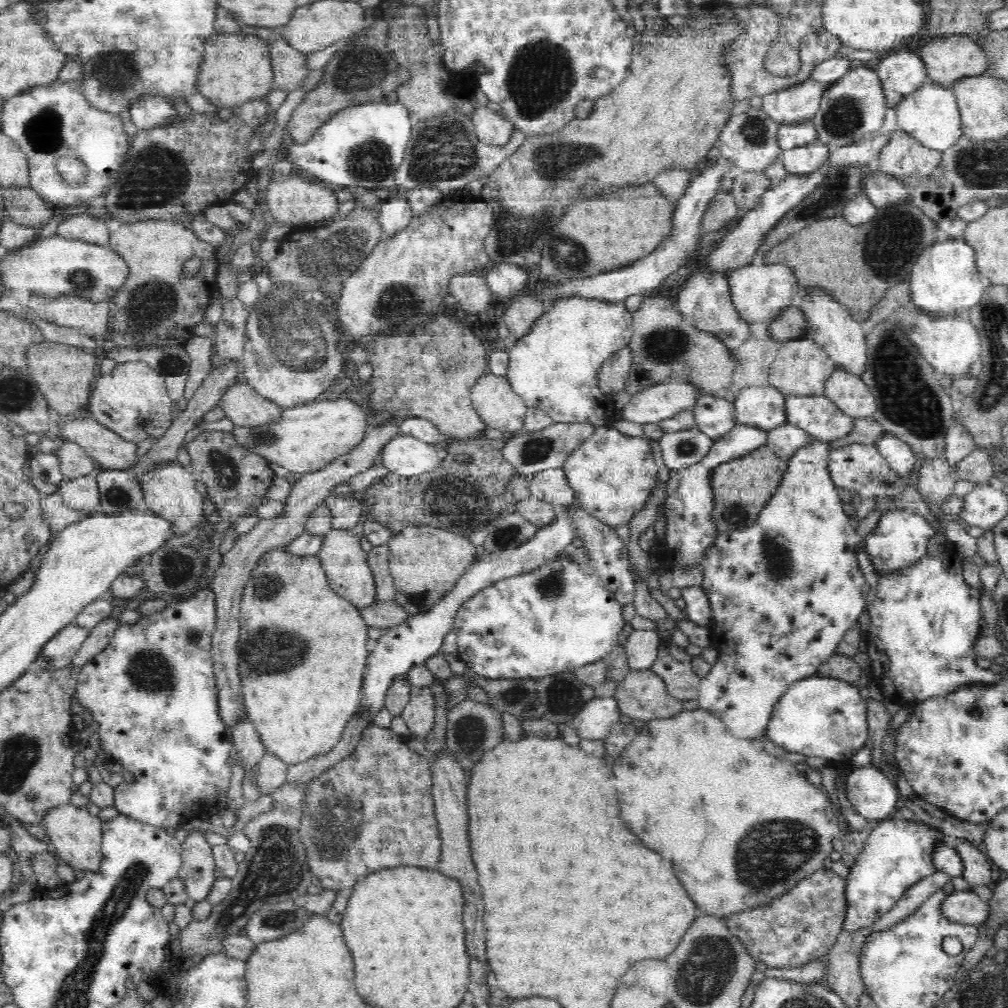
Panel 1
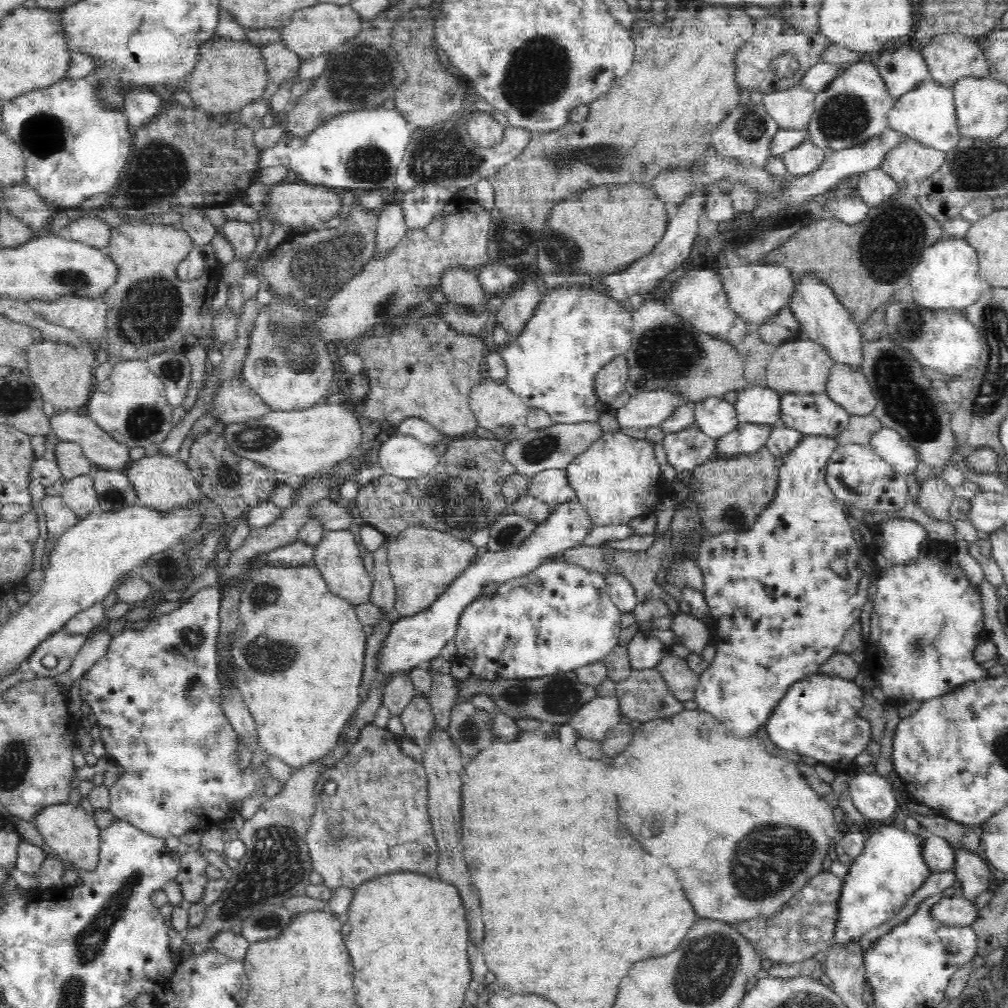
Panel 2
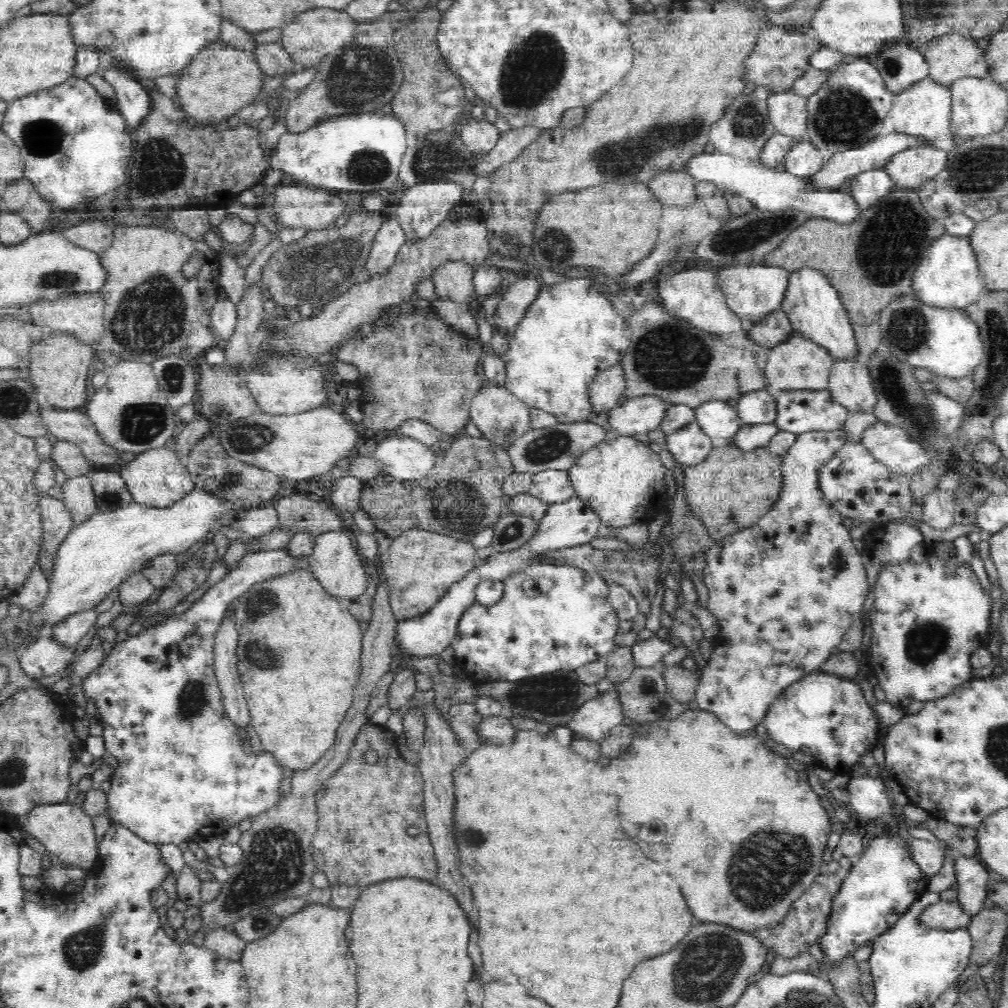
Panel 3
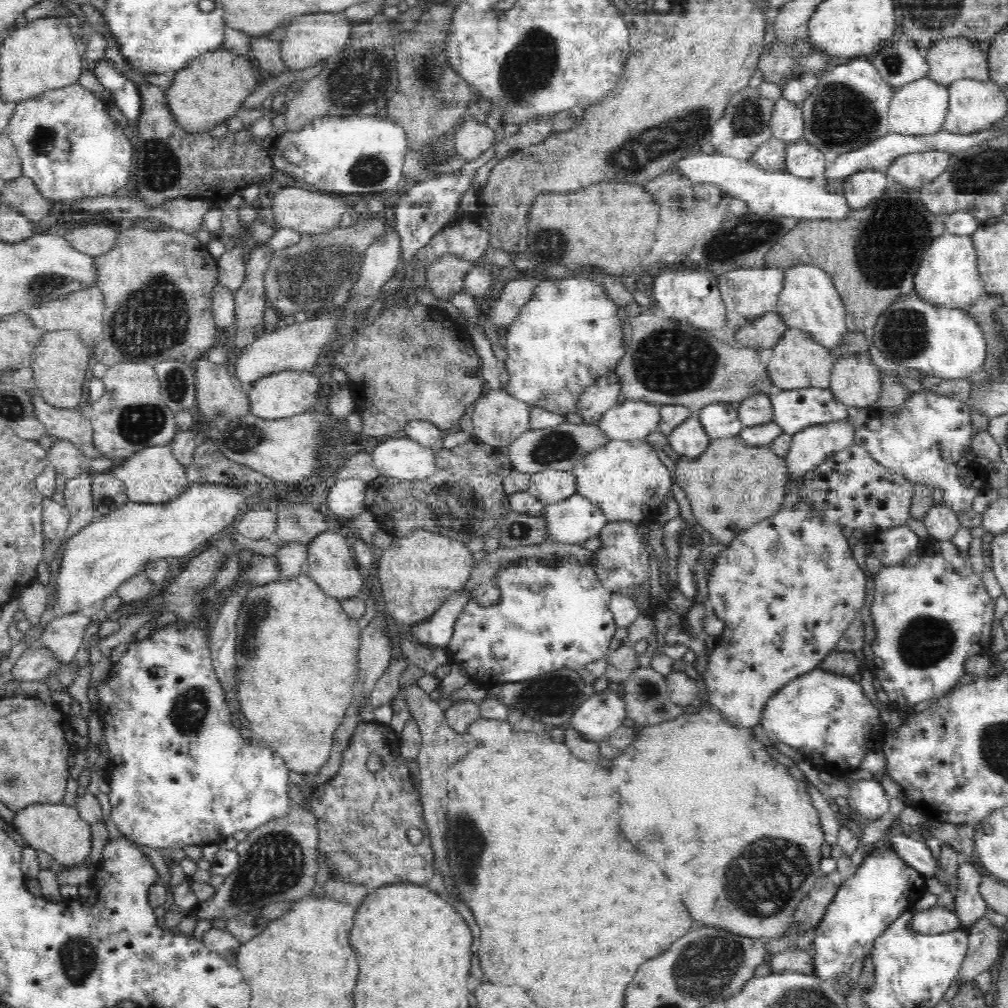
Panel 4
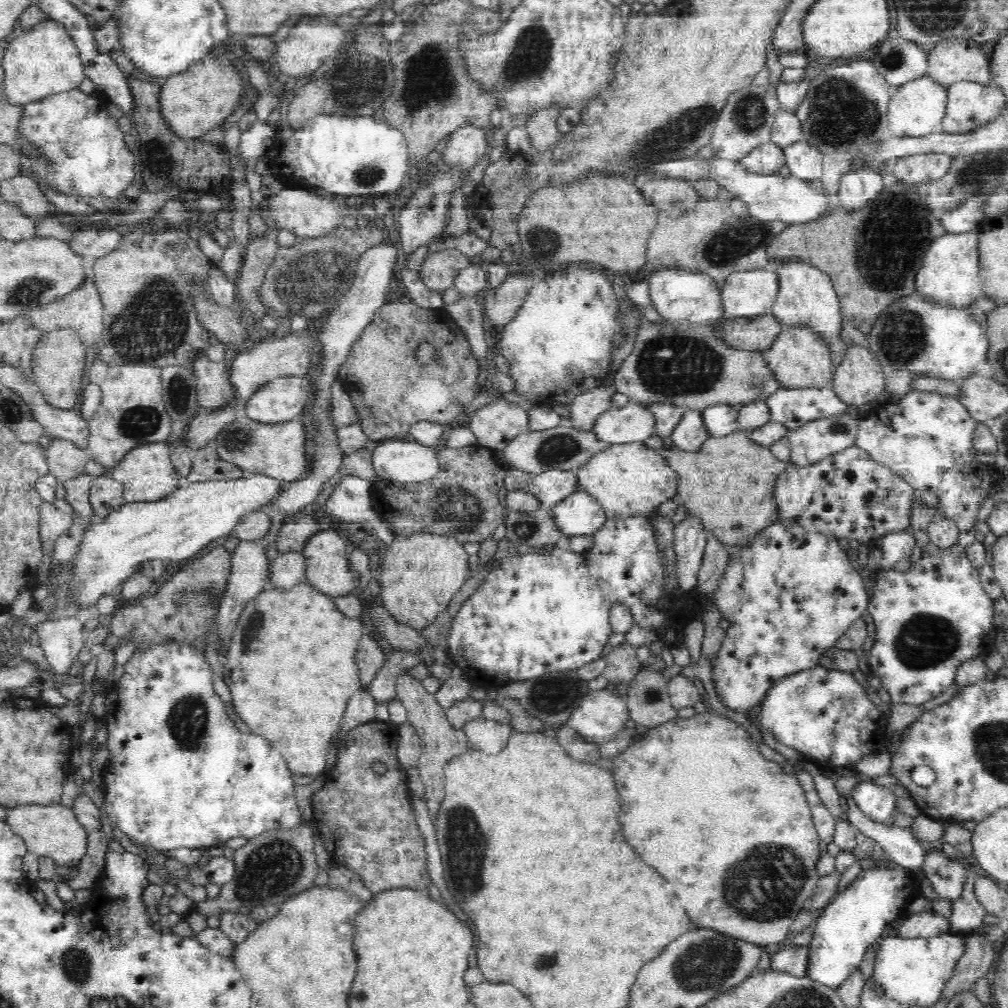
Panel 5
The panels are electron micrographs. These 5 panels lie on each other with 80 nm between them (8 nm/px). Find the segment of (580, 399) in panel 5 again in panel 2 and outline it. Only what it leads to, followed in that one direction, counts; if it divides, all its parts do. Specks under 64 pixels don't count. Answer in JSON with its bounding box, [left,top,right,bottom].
[593,354,628,409]

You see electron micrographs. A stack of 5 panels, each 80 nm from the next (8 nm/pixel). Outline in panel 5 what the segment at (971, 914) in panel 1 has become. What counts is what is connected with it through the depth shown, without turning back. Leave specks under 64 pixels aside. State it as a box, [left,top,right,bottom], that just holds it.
[896,909,949,939]

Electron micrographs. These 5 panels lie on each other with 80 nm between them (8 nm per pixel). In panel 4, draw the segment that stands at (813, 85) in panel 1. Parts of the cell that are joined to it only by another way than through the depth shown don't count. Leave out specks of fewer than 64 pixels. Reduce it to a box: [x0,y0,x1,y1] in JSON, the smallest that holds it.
[769,97,804,145]

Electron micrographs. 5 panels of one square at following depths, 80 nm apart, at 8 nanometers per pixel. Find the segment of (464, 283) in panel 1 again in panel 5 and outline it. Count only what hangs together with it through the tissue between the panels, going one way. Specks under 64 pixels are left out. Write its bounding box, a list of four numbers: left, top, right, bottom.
[418,249,472,294]

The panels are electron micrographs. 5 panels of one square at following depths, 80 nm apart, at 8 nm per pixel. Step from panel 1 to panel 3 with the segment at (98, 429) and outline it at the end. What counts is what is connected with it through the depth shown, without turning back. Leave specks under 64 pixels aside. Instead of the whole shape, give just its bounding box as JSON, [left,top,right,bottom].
[39,408,122,466]

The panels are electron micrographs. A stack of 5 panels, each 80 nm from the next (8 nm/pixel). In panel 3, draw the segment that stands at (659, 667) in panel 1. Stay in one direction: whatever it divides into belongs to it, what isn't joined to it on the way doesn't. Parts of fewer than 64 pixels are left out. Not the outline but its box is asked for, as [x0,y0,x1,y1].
[663,664,700,704]

